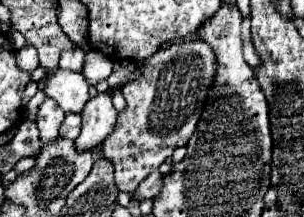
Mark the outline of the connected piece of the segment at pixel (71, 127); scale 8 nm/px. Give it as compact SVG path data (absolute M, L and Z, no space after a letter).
M67 115L65 121L59 127L59 135L63 139L73 139L75 141L79 137L79 131L81 131L81 117L79 115Z

